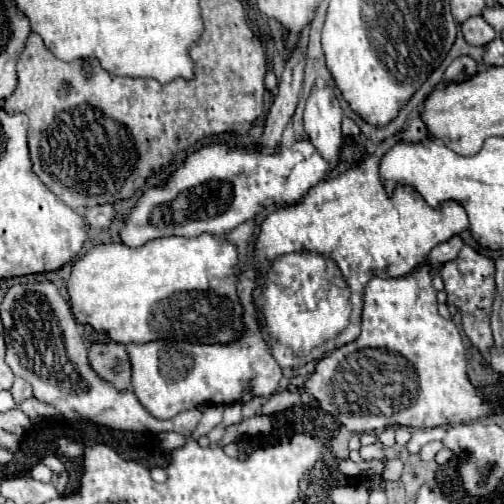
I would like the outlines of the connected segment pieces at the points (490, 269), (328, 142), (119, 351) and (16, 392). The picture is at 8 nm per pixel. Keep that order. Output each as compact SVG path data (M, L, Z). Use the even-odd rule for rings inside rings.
M465 245L457 259L443 265L441 277L443 277L443 283L445 283L445 291L447 291L447 303L451 299L455 299L453 305L461 313L461 325L463 325L465 335L469 337L471 344L480 352L489 351L494 345L490 329L491 308L495 297L494 291L496 290L493 259L489 259L489 257L477 253L473 247Z
M315 87L305 107L305 135L319 151L319 155L335 169L341 161L341 145L345 141L341 133L343 111L331 87Z
M107 343L103 351L99 351L99 347L89 347L89 355L91 365L103 379L111 379L115 387L131 387L131 363L123 345Z
M17 377L15 383L13 383L13 387L11 387L11 395L13 395L13 399L17 403L21 403L21 401L25 401L25 399L31 397L31 385L25 379Z

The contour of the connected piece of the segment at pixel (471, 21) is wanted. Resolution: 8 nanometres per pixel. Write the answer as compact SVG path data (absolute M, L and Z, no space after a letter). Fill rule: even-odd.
M469 17L467 21L461 23L461 31L469 45L485 47L487 43L491 43L495 39L493 27L483 17Z

